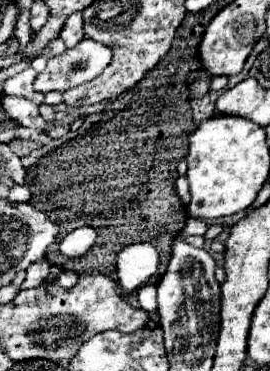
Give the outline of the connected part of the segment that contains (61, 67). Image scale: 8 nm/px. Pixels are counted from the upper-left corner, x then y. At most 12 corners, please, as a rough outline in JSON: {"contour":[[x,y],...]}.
{"contour":[[83,39],[49,59],[35,91],[65,91],[97,77],[111,49]]}

